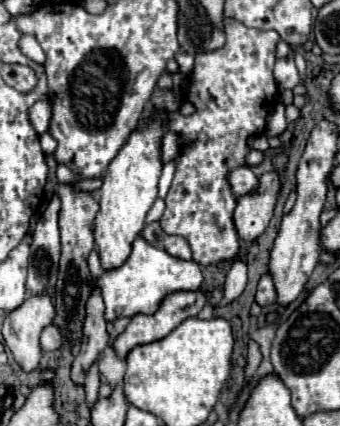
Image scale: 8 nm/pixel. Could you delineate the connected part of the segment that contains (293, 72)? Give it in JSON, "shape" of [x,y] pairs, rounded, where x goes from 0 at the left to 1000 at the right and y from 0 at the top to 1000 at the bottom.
{"shape":[[[859,124],[812,143],[806,185],[812,185],[824,209],[859,209],[859,204],[871,204],[882,195],[882,176],[876,176],[876,162],[871,162]]]}

